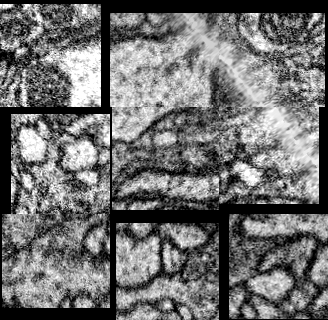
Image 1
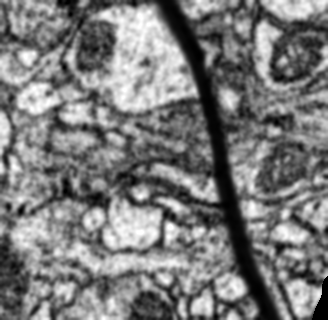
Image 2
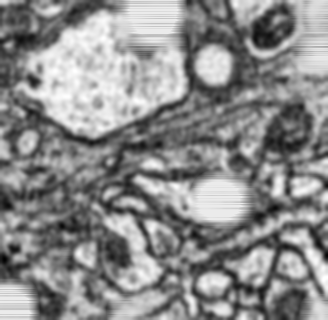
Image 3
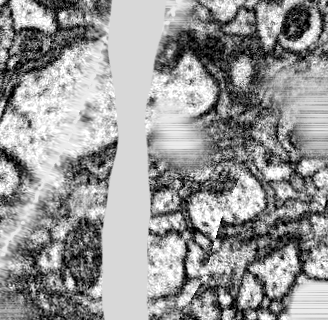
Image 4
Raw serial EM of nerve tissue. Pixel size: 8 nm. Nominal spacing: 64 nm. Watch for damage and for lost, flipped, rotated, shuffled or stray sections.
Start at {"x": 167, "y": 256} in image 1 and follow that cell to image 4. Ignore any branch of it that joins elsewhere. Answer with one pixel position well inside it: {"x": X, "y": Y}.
{"x": 200, "y": 265}

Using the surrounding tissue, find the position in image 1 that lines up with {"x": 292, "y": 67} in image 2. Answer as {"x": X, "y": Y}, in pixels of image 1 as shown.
{"x": 277, "y": 33}

